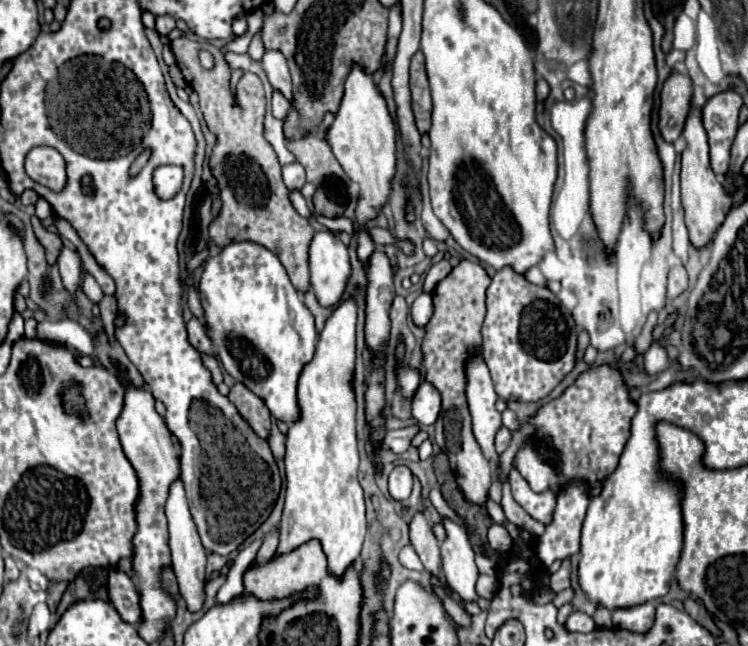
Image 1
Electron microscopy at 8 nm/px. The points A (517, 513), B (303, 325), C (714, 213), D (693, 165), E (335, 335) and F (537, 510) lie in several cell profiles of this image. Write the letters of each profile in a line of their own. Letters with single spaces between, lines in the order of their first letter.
A
B
C D
E
F

